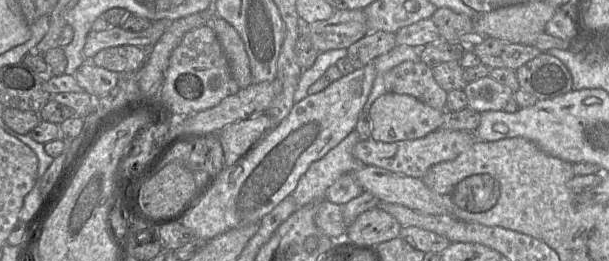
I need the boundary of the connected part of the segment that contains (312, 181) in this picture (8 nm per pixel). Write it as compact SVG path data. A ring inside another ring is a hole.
M352 130L338 145L308 167L292 192L297 209L326 199L326 190L341 175L366 166L353 155L354 146L361 140L357 130Z

